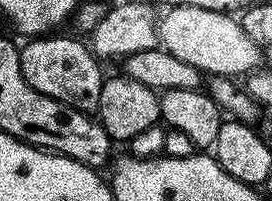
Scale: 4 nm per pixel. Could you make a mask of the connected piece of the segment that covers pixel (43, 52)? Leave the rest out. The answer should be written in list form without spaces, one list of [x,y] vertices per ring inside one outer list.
[[[56,36],[31,37],[19,49],[20,68],[24,80],[36,88],[44,96],[52,100],[60,100],[80,112],[93,115],[100,104],[100,88],[104,81],[104,73],[98,65],[91,47],[85,41],[74,38],[54,38]]]

